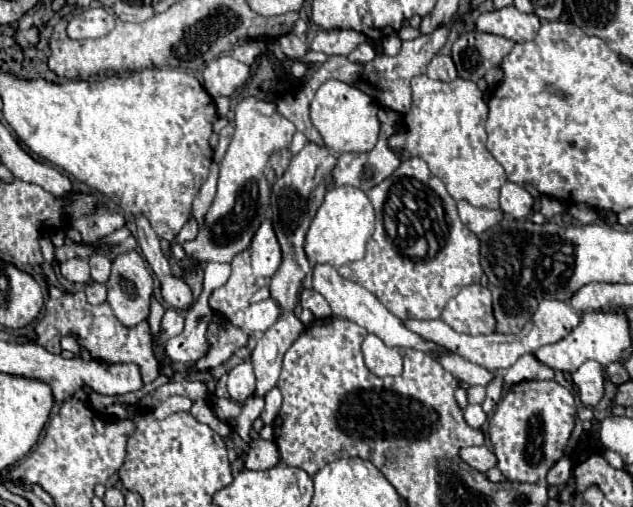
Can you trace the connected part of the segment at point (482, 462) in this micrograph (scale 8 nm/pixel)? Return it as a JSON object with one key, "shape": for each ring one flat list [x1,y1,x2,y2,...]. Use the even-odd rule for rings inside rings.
{"shape":[[465,447,459,451,459,457,473,469,487,473,491,467,497,465,497,457,489,447]]}

